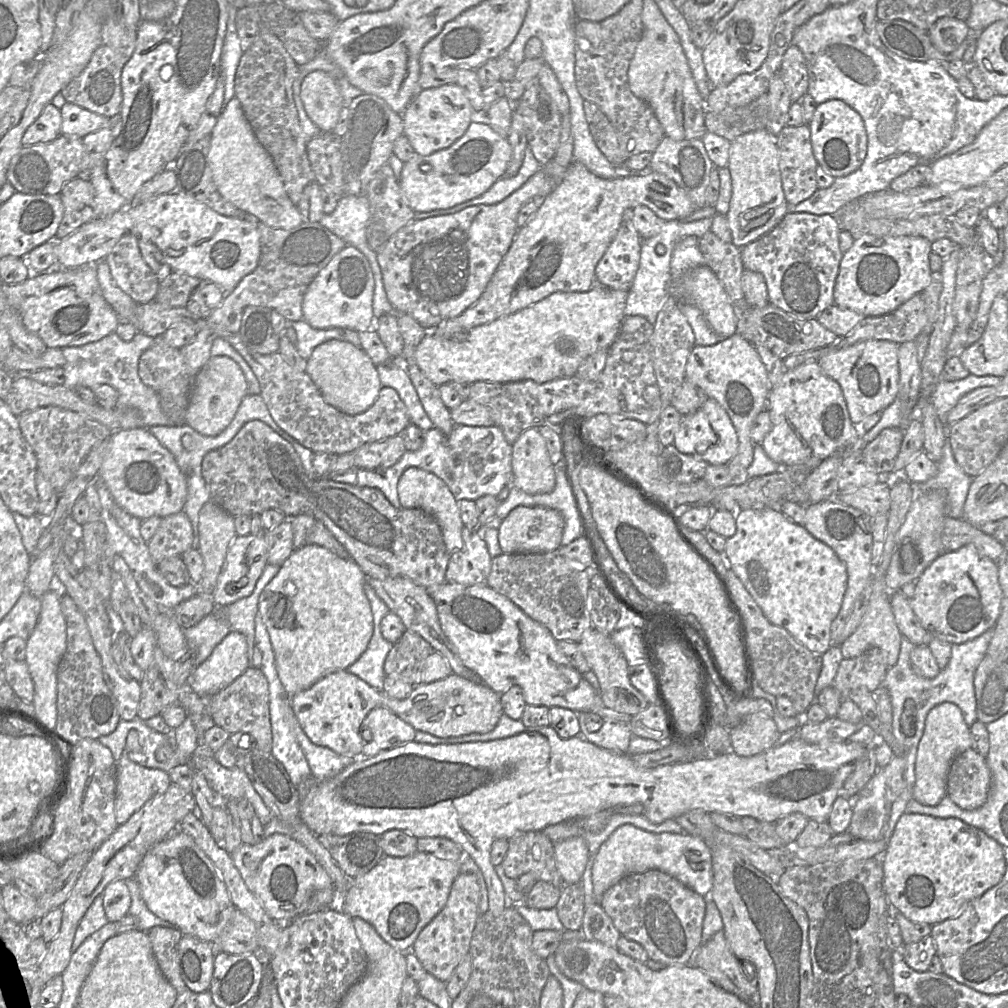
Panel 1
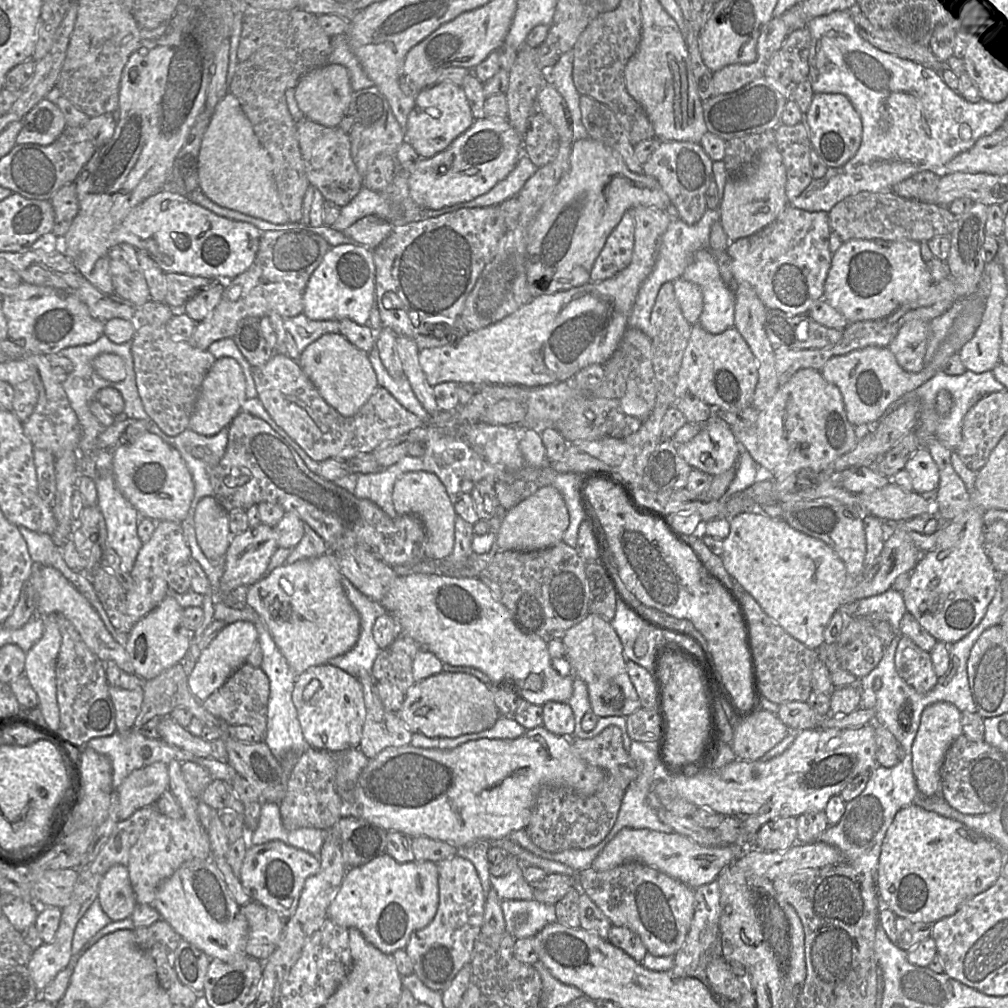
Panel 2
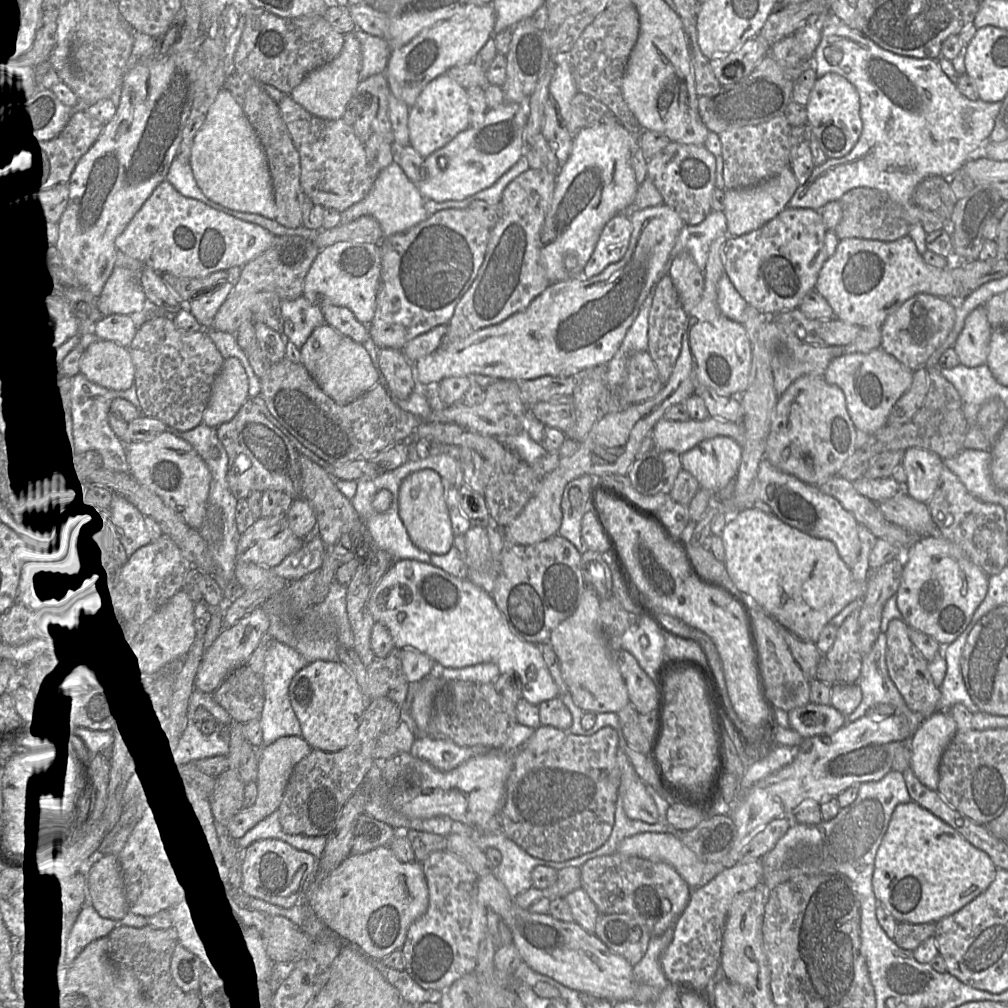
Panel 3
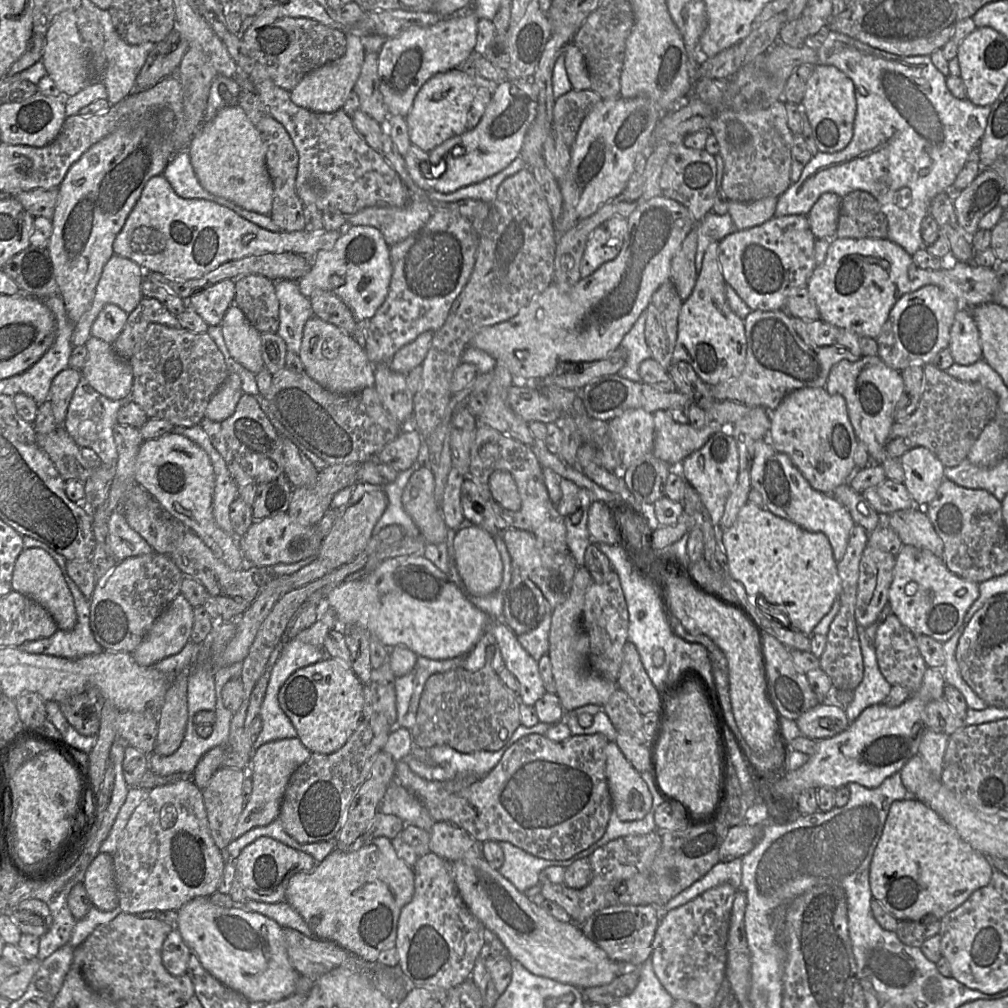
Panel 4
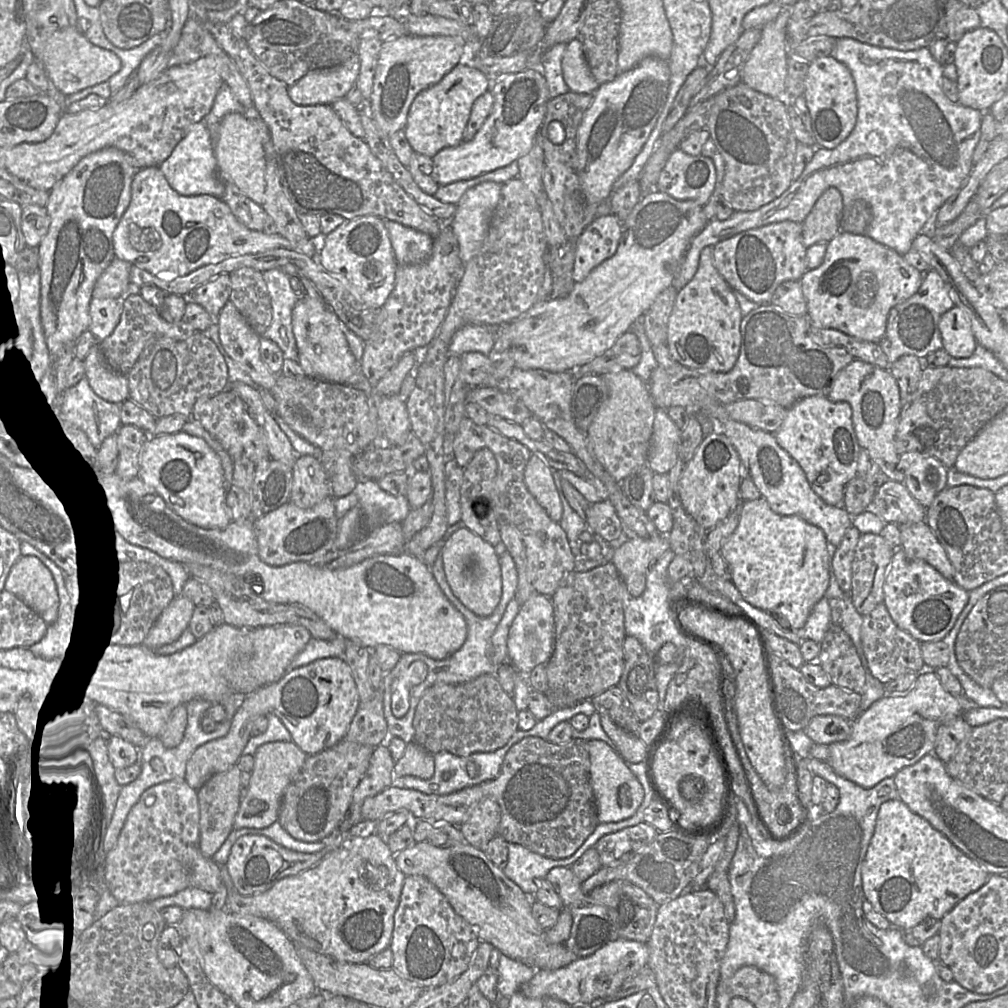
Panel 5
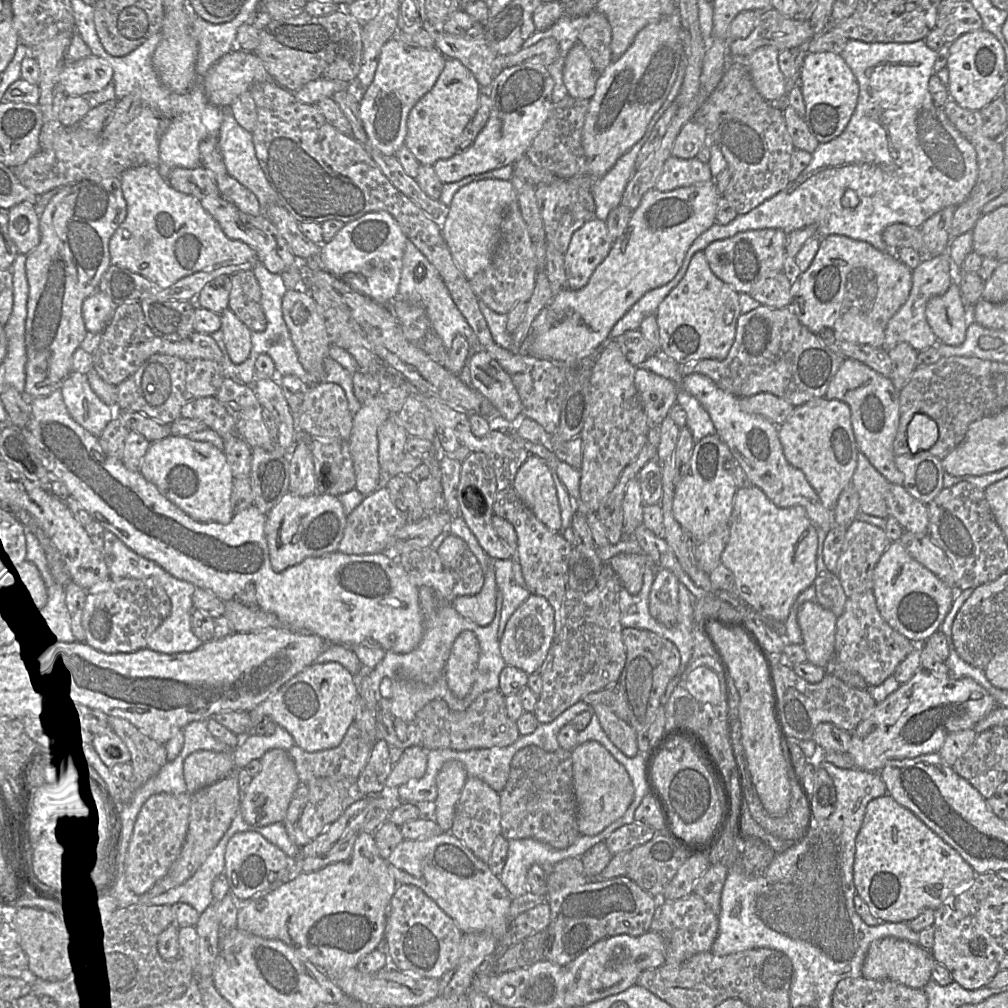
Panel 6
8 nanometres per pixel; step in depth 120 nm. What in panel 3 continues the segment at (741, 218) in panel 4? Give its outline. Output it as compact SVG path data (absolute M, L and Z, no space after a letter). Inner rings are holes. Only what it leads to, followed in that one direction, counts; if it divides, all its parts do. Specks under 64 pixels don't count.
M786 167L779 174L755 186L725 189L723 212L727 221L728 236L741 236L765 225L788 207L798 186L791 168Z

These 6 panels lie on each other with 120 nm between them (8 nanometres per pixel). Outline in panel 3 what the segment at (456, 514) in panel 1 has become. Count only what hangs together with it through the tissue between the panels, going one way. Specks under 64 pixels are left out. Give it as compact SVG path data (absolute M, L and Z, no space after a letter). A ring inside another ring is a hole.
M431 469L419 470L408 475L399 488L400 519L413 544L429 554L444 555L453 546L455 535L446 503L448 488L440 475Z

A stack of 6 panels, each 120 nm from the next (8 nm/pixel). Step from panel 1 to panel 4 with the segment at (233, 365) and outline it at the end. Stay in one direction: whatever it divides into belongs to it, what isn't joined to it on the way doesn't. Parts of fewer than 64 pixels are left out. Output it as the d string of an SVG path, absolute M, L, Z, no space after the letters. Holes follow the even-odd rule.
M229 373L224 383L209 401L205 417L216 422L229 418L235 412L243 393L240 376Z

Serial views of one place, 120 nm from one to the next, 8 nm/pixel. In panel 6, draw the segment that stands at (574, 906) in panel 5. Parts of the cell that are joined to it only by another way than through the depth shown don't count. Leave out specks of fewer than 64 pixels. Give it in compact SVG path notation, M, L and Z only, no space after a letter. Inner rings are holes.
M620 876L607 880L590 880L579 886L548 889L550 944L544 960L565 966L594 943L616 935L640 936L651 929L659 899L640 888L631 879Z

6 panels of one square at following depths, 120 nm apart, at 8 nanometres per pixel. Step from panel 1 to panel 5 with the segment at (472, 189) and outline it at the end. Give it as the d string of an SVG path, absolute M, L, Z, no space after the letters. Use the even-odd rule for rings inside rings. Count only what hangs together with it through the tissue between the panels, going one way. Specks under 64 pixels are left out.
M529 67L522 72L506 75L492 83L489 91L493 97L492 108L474 137L444 148L431 158L432 178L439 186L469 180L508 166L525 156L536 142L547 113L547 104L552 99L542 71L538 67Z

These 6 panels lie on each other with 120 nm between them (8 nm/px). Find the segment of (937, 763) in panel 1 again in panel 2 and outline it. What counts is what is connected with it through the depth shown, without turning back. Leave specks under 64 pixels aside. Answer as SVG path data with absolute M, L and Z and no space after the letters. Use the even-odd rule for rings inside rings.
M938 702L927 707L912 744L912 767L920 797L940 795L941 767L951 744L963 734L961 711L951 703Z

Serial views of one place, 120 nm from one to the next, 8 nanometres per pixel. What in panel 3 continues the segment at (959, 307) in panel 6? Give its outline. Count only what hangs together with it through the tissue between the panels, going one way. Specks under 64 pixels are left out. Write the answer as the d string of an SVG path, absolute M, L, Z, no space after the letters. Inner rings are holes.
M978 306L967 316L953 346L962 365L973 368L986 363L992 331L984 306Z

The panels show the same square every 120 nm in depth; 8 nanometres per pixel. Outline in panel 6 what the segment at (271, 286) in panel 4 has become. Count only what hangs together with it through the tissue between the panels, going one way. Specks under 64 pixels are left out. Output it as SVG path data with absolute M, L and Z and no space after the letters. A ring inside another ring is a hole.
M252 270L238 271L230 279L228 309L251 331L263 331L267 322L261 307L261 289Z

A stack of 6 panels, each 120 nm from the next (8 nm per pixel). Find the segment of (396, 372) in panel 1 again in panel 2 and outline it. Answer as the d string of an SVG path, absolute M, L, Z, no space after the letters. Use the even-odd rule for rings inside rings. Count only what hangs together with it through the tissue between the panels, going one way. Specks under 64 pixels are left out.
M375 346L367 355L376 373L378 386L386 388L404 408L415 414L423 422L429 422L431 415L428 414L417 399L408 379L404 375L398 378L392 377L382 364Z

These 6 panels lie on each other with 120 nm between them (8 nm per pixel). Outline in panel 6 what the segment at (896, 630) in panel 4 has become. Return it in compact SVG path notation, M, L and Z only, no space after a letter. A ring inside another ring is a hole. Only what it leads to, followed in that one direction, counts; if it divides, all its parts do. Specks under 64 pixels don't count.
M872 591L848 597L844 612L836 620L835 635L835 660L847 670L855 671L869 686L882 684L889 676L893 675L897 666L911 652L914 643L908 638L894 630L882 618L876 605L875 596Z

